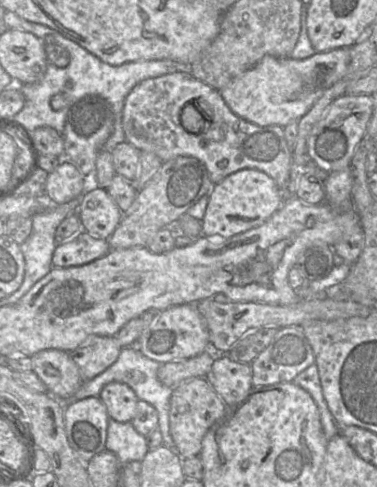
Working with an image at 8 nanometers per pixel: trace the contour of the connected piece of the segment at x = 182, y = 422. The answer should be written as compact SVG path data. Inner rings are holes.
M192 377L173 388L170 398L170 434L182 459L198 457L202 439L210 427L226 413L226 405L205 377Z

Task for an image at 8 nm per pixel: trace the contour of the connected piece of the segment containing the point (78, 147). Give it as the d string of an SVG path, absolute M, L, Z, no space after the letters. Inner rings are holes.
M85 96L69 110L62 138L64 160L70 161L86 178L93 177L98 154L114 130L114 115L110 105L99 96Z

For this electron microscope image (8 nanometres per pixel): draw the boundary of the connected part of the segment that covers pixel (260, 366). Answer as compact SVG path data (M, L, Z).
M302 327L280 328L269 345L250 363L252 385L263 387L282 382L292 382L299 373L314 363L315 356Z

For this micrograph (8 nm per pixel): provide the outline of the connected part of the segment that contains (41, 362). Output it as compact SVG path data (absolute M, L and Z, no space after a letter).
M46 349L31 356L32 370L44 382L48 392L59 400L72 397L84 380L71 354L59 349Z

